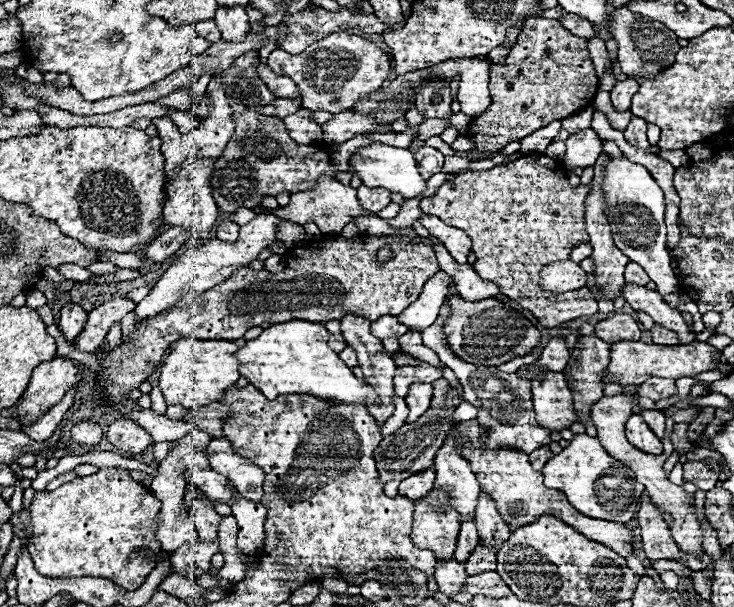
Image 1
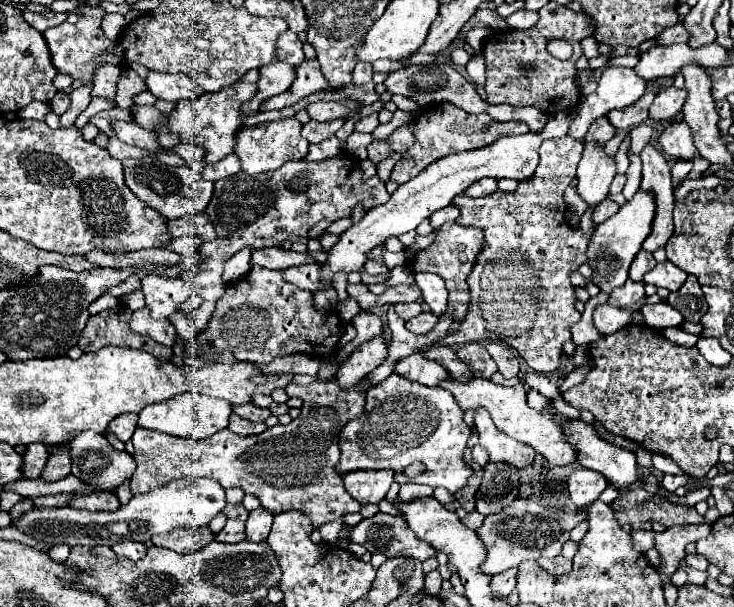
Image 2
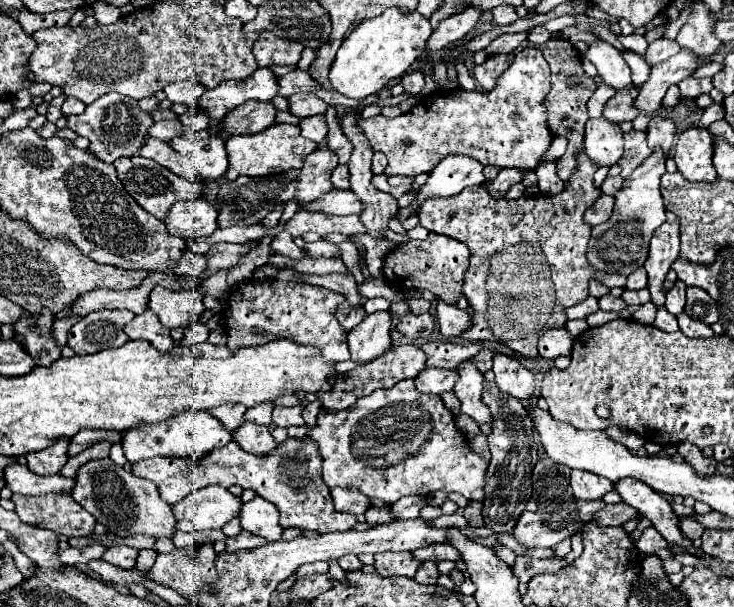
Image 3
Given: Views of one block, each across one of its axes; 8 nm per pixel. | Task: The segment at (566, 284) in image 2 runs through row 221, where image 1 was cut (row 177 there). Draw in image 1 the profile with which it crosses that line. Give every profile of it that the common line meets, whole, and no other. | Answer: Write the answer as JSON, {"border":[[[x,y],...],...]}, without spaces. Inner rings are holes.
{"border":[[[522,156],[508,166],[490,170],[462,170],[454,180],[436,190],[434,196],[422,198],[424,214],[438,216],[448,226],[464,230],[472,240],[476,254],[474,270],[482,280],[492,280],[502,294],[530,310],[544,328],[554,328],[566,320],[592,316],[598,312],[596,298],[588,288],[568,294],[552,294],[538,286],[538,274],[544,266],[566,260],[578,244],[590,242],[584,226],[584,200],[590,186],[570,186],[564,166],[546,156]],[[528,198],[536,198],[532,206],[564,206],[564,210],[524,210]],[[556,198],[556,202],[544,202]]]}

